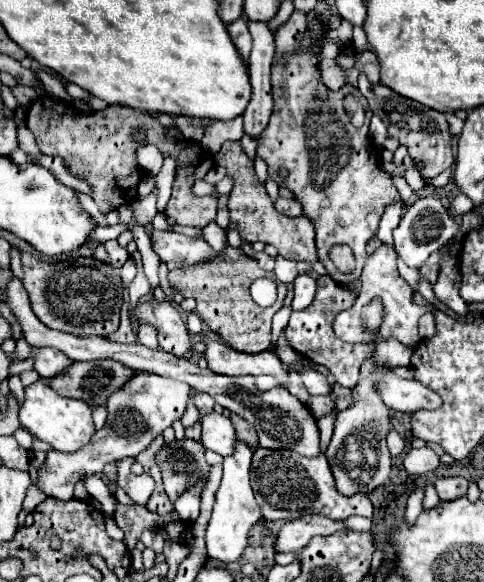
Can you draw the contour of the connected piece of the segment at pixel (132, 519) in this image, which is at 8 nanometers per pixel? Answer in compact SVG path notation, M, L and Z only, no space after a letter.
M116 502L116 512L114 512L114 520L118 524L118 528L124 532L124 544L128 546L128 550L136 548L136 542L140 540L144 530L154 530L154 528L162 528L164 524L182 524L180 514L176 510L168 512L168 514L156 514L150 512L146 506L138 506L138 504L120 504Z

